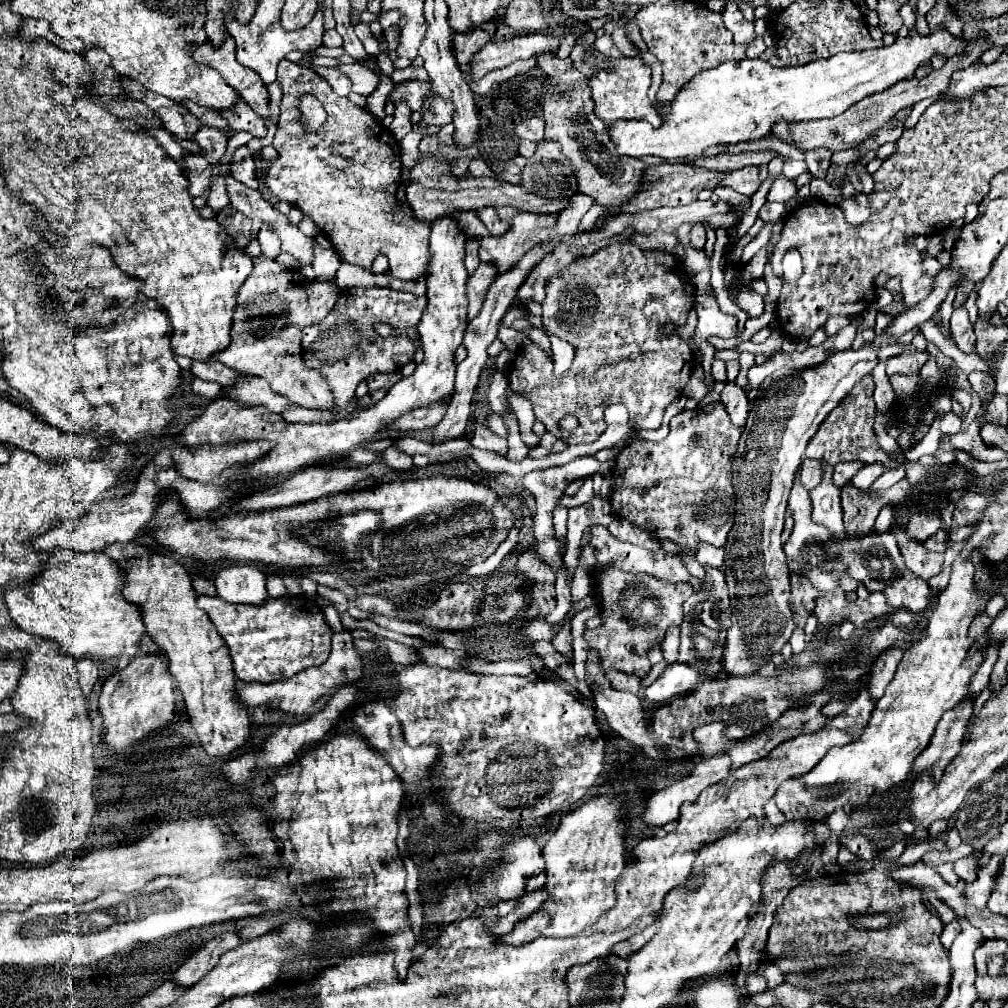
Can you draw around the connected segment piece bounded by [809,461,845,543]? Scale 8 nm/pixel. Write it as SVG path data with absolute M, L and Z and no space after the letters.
M821 461L821 471L823 475L819 485L809 491L811 505L813 505L813 521L831 531L833 543L841 543L845 541L841 493L839 487L833 483L833 467Z

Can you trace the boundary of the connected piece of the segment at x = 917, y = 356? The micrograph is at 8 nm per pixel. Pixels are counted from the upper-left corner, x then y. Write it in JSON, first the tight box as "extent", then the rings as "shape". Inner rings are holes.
{"extent":[887,345,927,375],"shape":[[[909,345],[899,357],[891,357],[887,359],[887,375],[893,373],[911,373],[923,367],[923,363],[927,361],[927,353],[917,351],[913,345]]]}

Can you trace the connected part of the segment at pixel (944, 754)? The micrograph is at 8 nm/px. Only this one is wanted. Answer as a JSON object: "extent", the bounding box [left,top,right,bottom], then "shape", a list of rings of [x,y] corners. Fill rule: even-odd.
{"extent":[913,701,973,779],"shape":[[[967,701],[967,703],[959,703],[959,707],[953,707],[951,711],[947,711],[943,715],[943,719],[937,723],[931,743],[915,759],[913,771],[919,773],[919,771],[925,771],[927,767],[939,765],[933,769],[935,779],[939,779],[939,775],[943,775],[941,767],[945,767],[959,753],[959,745],[961,745],[971,709],[973,709],[973,701]]]}

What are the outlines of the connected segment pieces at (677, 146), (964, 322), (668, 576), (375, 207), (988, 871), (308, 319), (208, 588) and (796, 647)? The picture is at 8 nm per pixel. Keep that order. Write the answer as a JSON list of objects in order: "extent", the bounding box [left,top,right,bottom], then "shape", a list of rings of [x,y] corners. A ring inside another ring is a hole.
[{"extent":[607,27,989,161],"shape":[[[939,27],[939,31],[931,31],[929,35],[897,37],[895,43],[887,47],[859,53],[837,53],[797,67],[773,67],[763,59],[727,61],[711,71],[695,75],[695,79],[691,79],[673,99],[671,111],[663,117],[661,127],[655,129],[647,121],[615,121],[607,131],[615,149],[627,157],[655,155],[663,161],[681,157],[693,159],[713,145],[761,139],[771,133],[773,125],[779,121],[797,123],[841,115],[863,97],[881,93],[911,77],[915,69],[931,61],[931,57],[959,55],[959,51],[965,51],[971,43],[987,47],[989,37],[977,35],[967,41],[963,37],[953,37],[945,27]]]},{"extent":[951,305,975,353],"shape":[[[955,305],[953,315],[951,315],[951,335],[953,341],[957,343],[957,347],[963,353],[973,353],[973,345],[975,345],[975,335],[973,335],[973,325],[969,321],[967,309],[965,305]]]},{"extent":[589,525,689,581],"shape":[[[593,525],[589,529],[589,545],[593,547],[595,551],[595,559],[601,567],[615,567],[615,569],[621,569],[625,573],[647,573],[659,581],[689,581],[689,573],[685,569],[685,565],[681,563],[681,559],[675,555],[675,553],[665,553],[665,551],[657,551],[657,553],[651,553],[643,547],[637,547],[633,543],[627,543],[627,541],[617,541],[609,531],[607,527],[603,525]]]},{"extent":[265,59,431,281],"shape":[[[283,59],[279,67],[283,67],[283,101],[281,101],[279,129],[275,133],[273,143],[277,159],[271,159],[271,167],[267,169],[265,177],[269,191],[277,199],[295,205],[305,215],[309,215],[315,221],[315,225],[331,239],[335,251],[343,261],[369,269],[377,253],[385,253],[389,257],[393,277],[413,281],[421,275],[427,275],[427,263],[429,263],[427,247],[431,227],[429,223],[419,223],[411,215],[411,207],[397,205],[395,193],[401,185],[401,149],[395,137],[369,111],[357,107],[347,97],[335,95],[329,83],[323,77],[319,77],[313,69],[299,67],[297,63],[291,63],[287,59]],[[301,93],[315,95],[329,115],[325,125],[317,133],[305,133],[303,129],[299,129],[301,125],[299,125],[297,99]]]},{"extent":[963,859,999,909],"shape":[[[991,859],[991,863],[987,863],[987,867],[979,867],[977,869],[977,879],[971,883],[963,883],[965,889],[965,899],[969,903],[975,901],[975,909],[985,909],[991,889],[995,885],[995,871],[999,871],[999,859]]]},{"extent":[217,255,339,409],"shape":[[[263,255],[253,257],[253,273],[237,295],[231,343],[217,359],[235,371],[265,377],[273,391],[307,409],[329,409],[333,405],[325,379],[307,369],[301,359],[301,329],[327,317],[339,299],[335,279],[309,281],[295,269],[281,269],[277,261]]]},{"extent":[193,575,217,595],"shape":[[[193,575],[193,587],[195,587],[195,591],[197,591],[199,595],[217,595],[213,581],[207,581],[207,579],[203,579],[203,577]]]},{"extent":[789,629,807,655],"shape":[[[795,629],[793,631],[793,637],[789,639],[791,647],[793,647],[793,655],[799,655],[803,653],[803,649],[807,647],[807,635],[803,633],[803,629]]]}]

